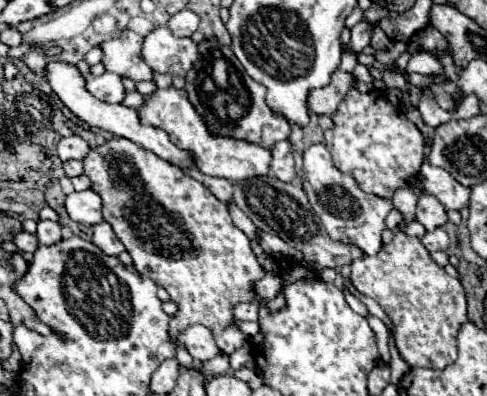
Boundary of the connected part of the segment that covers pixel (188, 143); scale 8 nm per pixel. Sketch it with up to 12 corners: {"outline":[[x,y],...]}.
{"outline":[[157,90],[139,110],[203,174],[269,174],[271,152],[213,136],[185,90]]}

